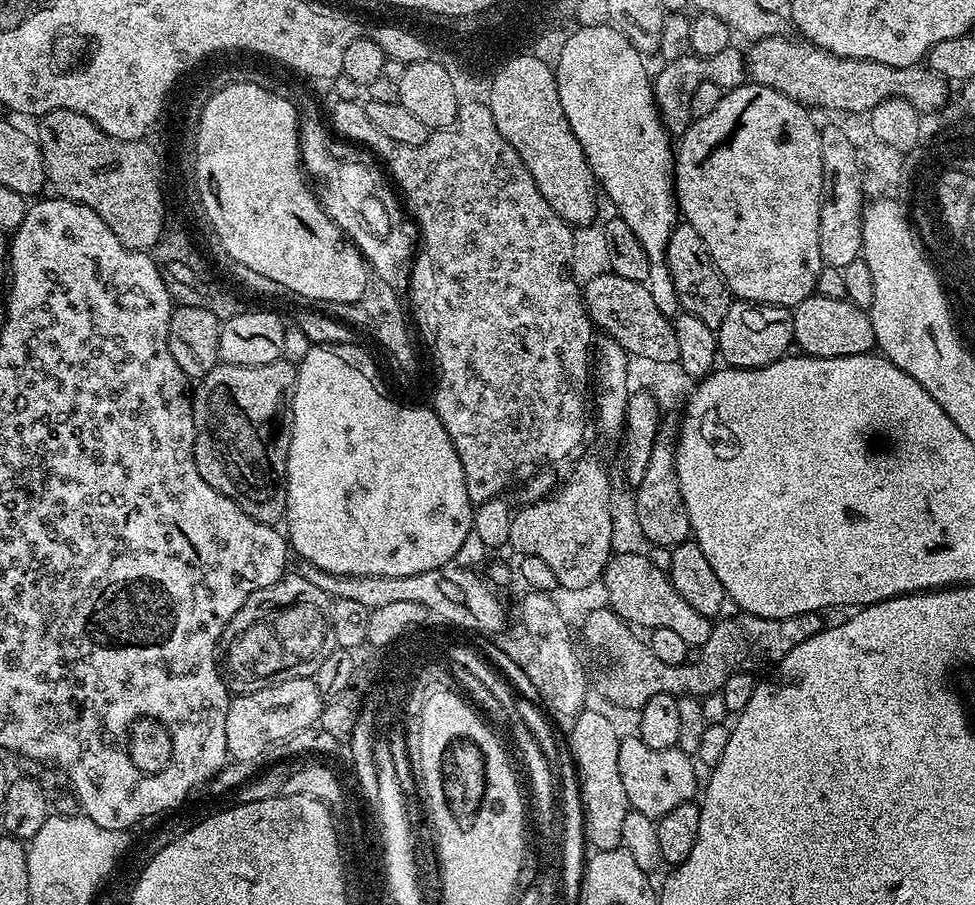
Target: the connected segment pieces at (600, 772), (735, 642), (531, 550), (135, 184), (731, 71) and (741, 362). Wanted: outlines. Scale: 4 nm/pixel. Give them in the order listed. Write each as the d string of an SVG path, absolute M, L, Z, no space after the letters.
M585 710L571 721L572 733L568 744L572 747L572 760L576 763L576 776L580 779L580 799L583 809L584 838L589 849L601 852L622 845L622 825L630 810L626 789L622 787L622 774L618 774L618 746L622 739L616 733L612 720L600 712Z
M601 606L601 608L594 609L593 612L590 613L589 616L584 620L584 640L586 643L588 643L589 650L592 651L594 655L596 655L596 676L594 672L595 691L597 688L597 690L600 691L601 694L604 695L614 707L633 708L633 710L644 708L646 706L646 702L650 702L650 698L656 697L657 694L670 694L671 696L677 698L682 696L698 696L703 698L710 695L712 692L719 692L720 687L722 687L724 684L724 680L726 678L730 678L730 674L734 674L735 672L755 673L757 671L756 668L764 668L767 666L767 664L772 664L771 666L779 665L780 660L782 658L786 658L786 654L790 654L790 650L794 650L794 646L799 646L801 642L806 642L806 638L814 638L814 634L818 634L826 626L826 620L823 620L825 617L819 612L794 614L790 618L762 618L761 616L751 616L749 612L740 612L739 614L735 615L736 616L725 615L723 618L717 619L715 623L713 623L710 638L706 638L706 642L702 645L699 645L697 652L700 653L697 654L696 661L694 661L694 656L694 659L691 662L685 662L683 664L679 664L678 666L670 666L667 662L661 662L661 660L654 655L654 650L650 650L650 646L647 644L647 642L641 639L641 637L639 640L638 637L632 636L633 629L627 622L624 621L622 617L620 617L616 612L612 611L611 608L607 606Z
M584 456L576 464L576 469L572 472L572 480L576 484L564 484L555 493L556 500L553 498L545 498L543 500L533 500L523 505L524 509L521 512L517 511L513 515L512 521L510 522L510 534L508 535L507 547L513 548L516 554L520 556L529 556L530 558L543 558L545 562L550 565L550 570L554 570L554 578L556 579L557 585L561 589L569 588L572 592L580 592L583 588L588 588L592 583L599 581L604 575L604 567L608 565L608 561L612 559L614 555L614 547L612 548L612 480L608 477L608 472L604 469L604 464L596 456Z
M55 108L50 110L45 116L39 117L40 136L38 135L38 143L40 153L44 159L44 174L49 185L53 184L57 188L59 195L66 200L73 200L79 204L85 204L95 210L102 218L102 222L106 222L106 226L110 226L110 230L114 230L114 234L118 238L118 242L122 242L124 248L133 248L135 252L148 252L155 247L157 241L156 234L160 229L160 194L157 192L157 159L153 159L153 151L150 146L145 146L141 140L119 140L113 136L106 135L97 124L90 122L90 118L86 118L82 114L78 114L74 110L66 110L65 108Z
M736 46L722 50L722 54L698 56L685 54L667 61L660 73L655 73L652 81L652 93L656 95L656 108L660 111L660 119L668 129L669 137L679 138L687 132L694 117L690 114L690 94L694 94L702 82L714 82L714 86L725 90L740 87L746 80L746 56Z
M733 299L726 318L716 329L716 347L721 361L729 368L761 368L773 364L793 347L792 313L777 304L755 304Z

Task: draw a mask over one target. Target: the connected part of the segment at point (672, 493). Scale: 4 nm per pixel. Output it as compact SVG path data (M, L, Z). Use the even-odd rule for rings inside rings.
M676 411L661 417L663 438L657 439L654 450L650 450L650 462L646 462L646 474L642 482L635 485L636 492L636 524L640 532L649 541L649 545L657 548L677 548L692 536L690 518L686 514L686 506L682 502L682 494L676 477L676 449L675 441L679 427L680 416ZM664 439L668 440L664 440Z

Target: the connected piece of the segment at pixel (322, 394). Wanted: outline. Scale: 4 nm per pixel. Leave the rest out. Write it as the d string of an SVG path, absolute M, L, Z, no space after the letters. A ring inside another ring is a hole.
M328 346L309 347L306 358L298 361L296 369L296 393L292 395L290 423L292 425L292 441L288 451L288 470L286 479L286 510L284 520L288 524L286 539L291 551L301 557L301 561L318 566L330 574L339 576L409 576L422 574L422 570L434 570L451 565L455 561L462 542L472 530L474 505L466 494L466 478L462 470L462 462L454 450L454 442L450 442L450 434L446 434L446 426L436 424L428 412L411 412L392 408L380 395L372 389L366 374L360 372L355 363L343 360L339 351Z

